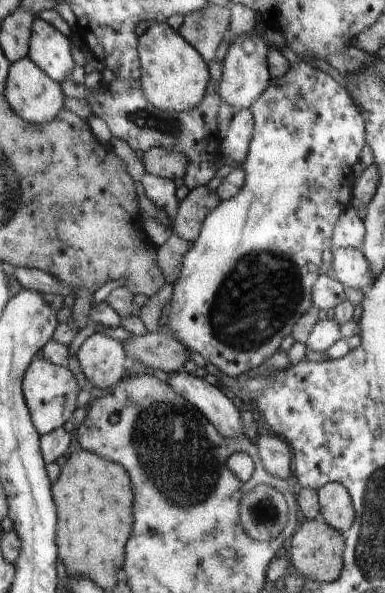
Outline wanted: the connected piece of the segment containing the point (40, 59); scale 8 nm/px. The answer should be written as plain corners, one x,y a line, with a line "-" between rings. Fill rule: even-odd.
38,16
32,22
31,59
56,82
68,80
74,66
70,42

